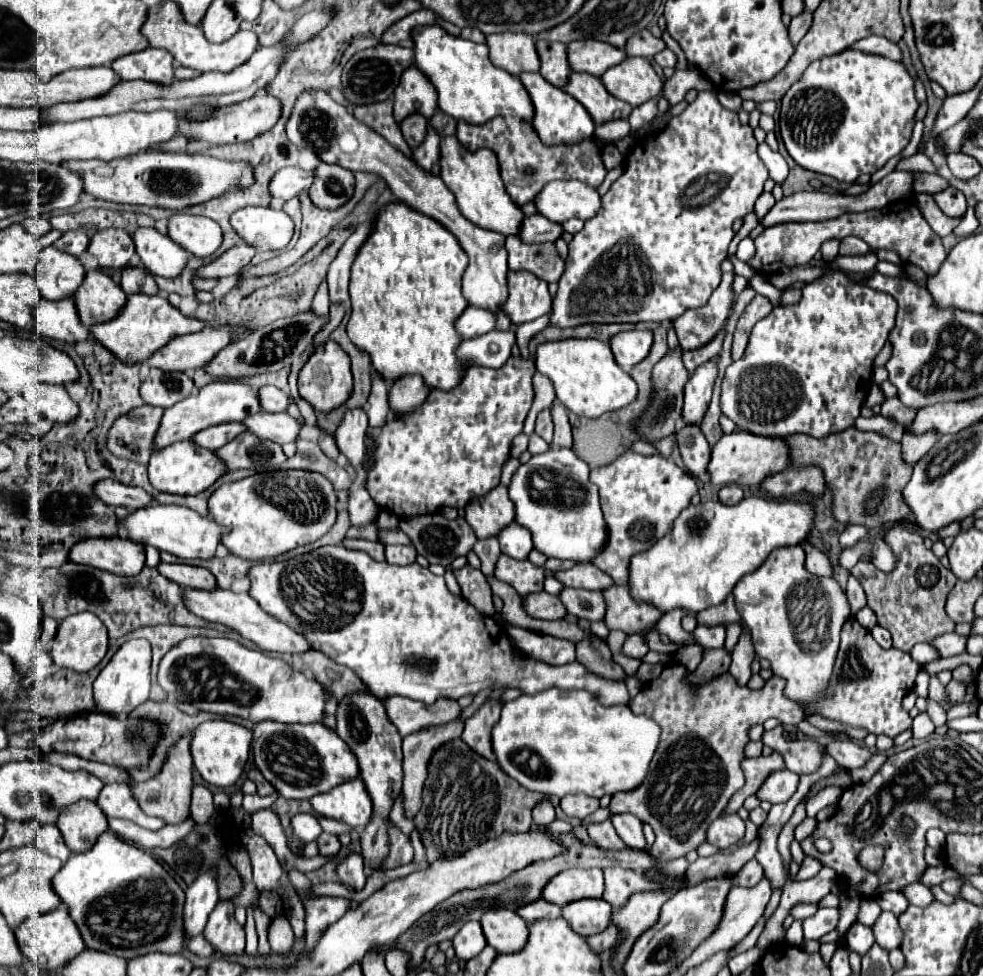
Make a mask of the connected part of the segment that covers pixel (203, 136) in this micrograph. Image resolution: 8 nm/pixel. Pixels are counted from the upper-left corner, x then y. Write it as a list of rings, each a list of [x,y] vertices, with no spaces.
[[[265,91],[255,93],[255,97],[243,101],[243,103],[235,103],[233,109],[229,109],[229,113],[217,113],[217,117],[211,117],[209,121],[201,121],[197,125],[185,125],[181,121],[181,133],[189,139],[197,139],[197,141],[209,141],[209,143],[239,143],[239,141],[247,141],[247,139],[255,139],[257,135],[269,131],[281,117],[281,101]]]

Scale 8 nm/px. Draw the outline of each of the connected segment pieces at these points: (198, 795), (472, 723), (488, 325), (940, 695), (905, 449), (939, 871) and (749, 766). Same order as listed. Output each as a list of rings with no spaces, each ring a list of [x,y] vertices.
[[[193,787],[193,801],[191,801],[191,817],[193,821],[199,821],[201,817],[211,817],[215,813],[211,791],[207,787]]]
[[[499,699],[483,703],[483,707],[465,723],[465,729],[461,735],[461,739],[465,739],[465,743],[475,753],[479,753],[481,757],[487,757],[489,761],[495,761],[495,763],[497,763],[497,759],[495,759],[495,753],[491,747],[491,729],[497,723],[499,715],[501,715]]]
[[[471,305],[455,321],[455,327],[465,339],[471,339],[471,337],[479,337],[479,335],[485,335],[485,333],[493,331],[495,321],[497,321],[495,313],[489,313],[487,309],[479,309],[479,307]]]
[[[933,675],[931,681],[929,681],[929,699],[933,699],[935,703],[939,703],[945,711],[949,711],[949,709],[953,707],[953,703],[951,703],[949,697],[947,697],[945,687],[939,683],[939,679],[937,679],[935,675]]]
[[[909,433],[903,435],[903,441],[901,441],[901,455],[903,455],[903,461],[907,465],[915,465],[933,445],[935,445],[935,437],[933,433],[925,433],[925,437],[909,437]]]
[[[939,865],[939,867],[929,867],[925,871],[925,877],[921,877],[921,883],[925,887],[935,887],[935,885],[941,885],[941,881],[947,881],[947,879],[957,879],[959,873],[955,873],[951,867],[947,865]]]
[[[773,753],[769,757],[757,757],[757,759],[747,759],[745,763],[741,763],[741,767],[745,769],[745,785],[731,797],[725,813],[737,813],[737,809],[743,805],[743,801],[749,795],[755,795],[759,791],[759,787],[763,785],[763,781],[773,773],[773,771],[781,771],[785,769],[785,761],[781,757],[781,753]]]

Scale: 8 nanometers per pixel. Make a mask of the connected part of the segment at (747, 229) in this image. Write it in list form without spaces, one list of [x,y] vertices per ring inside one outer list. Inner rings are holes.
[[[749,213],[747,217],[745,217],[745,223],[743,223],[743,227],[735,233],[735,237],[733,237],[733,241],[731,241],[731,245],[729,245],[729,255],[735,255],[735,251],[737,251],[737,245],[739,245],[739,241],[741,239],[745,239],[749,233],[751,233],[751,229],[755,229],[757,227],[757,217],[753,215],[753,213]]]

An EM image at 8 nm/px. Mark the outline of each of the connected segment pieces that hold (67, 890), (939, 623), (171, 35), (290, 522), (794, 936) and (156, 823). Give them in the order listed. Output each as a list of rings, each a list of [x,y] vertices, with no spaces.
[[[113,831],[101,833],[89,851],[71,853],[69,861],[61,867],[51,883],[53,891],[67,905],[85,945],[91,949],[133,959],[153,951],[179,953],[185,947],[185,941],[181,941],[181,909],[185,903],[185,893],[147,851],[121,841]]]
[[[893,529],[893,533],[889,535],[889,545],[893,545],[893,551],[897,553],[897,557],[901,557],[893,573],[877,573],[877,569],[873,569],[873,565],[869,565],[867,561],[859,561],[849,573],[863,585],[867,607],[873,609],[879,625],[891,633],[893,647],[909,653],[915,643],[927,643],[933,637],[955,629],[955,623],[949,621],[945,613],[945,599],[953,589],[957,577],[941,565],[931,549],[923,545],[923,537],[919,533]]]
[[[165,1],[165,3],[157,3],[149,9],[149,17],[143,25],[143,35],[149,39],[151,47],[163,47],[169,49],[169,53],[175,57],[175,61],[183,67],[191,67],[197,69],[201,73],[209,73],[209,71],[219,71],[219,73],[229,73],[235,67],[247,63],[251,59],[251,55],[257,51],[259,41],[257,35],[253,31],[239,31],[237,35],[233,35],[233,39],[229,39],[225,45],[217,45],[205,39],[205,33],[199,25],[189,25],[183,21],[181,11],[177,9],[177,5]]]
[[[257,473],[235,483],[223,483],[209,499],[209,513],[219,525],[231,529],[223,545],[233,555],[265,561],[321,539],[337,519],[337,493],[333,483],[321,473]]]
[[[793,921],[793,925],[791,925],[789,931],[785,933],[785,939],[787,939],[787,943],[801,947],[801,943],[805,941],[805,939],[803,939],[803,929],[801,929],[801,921]]]
[[[105,785],[101,793],[97,795],[97,805],[103,809],[107,817],[119,817],[119,819],[129,819],[145,829],[161,829],[167,823],[161,817],[147,817],[137,809],[137,801],[133,801],[131,789],[127,785]]]

